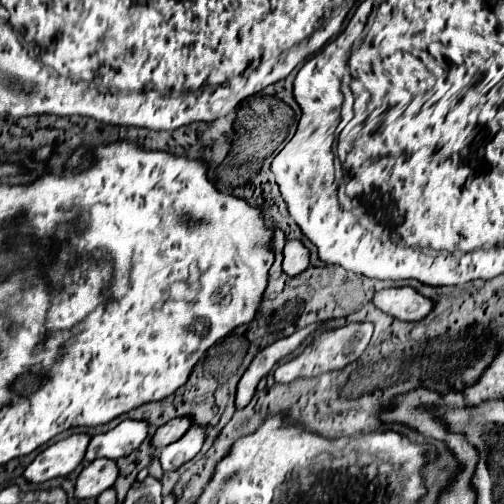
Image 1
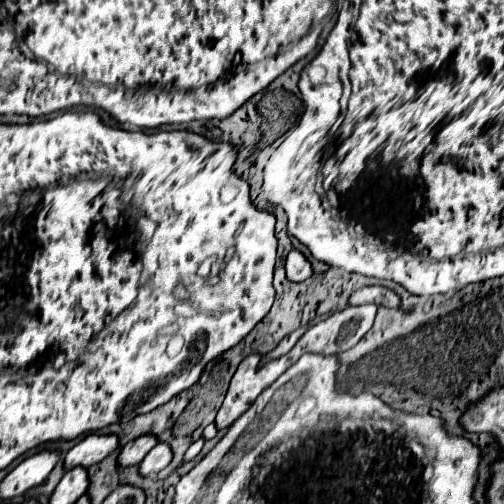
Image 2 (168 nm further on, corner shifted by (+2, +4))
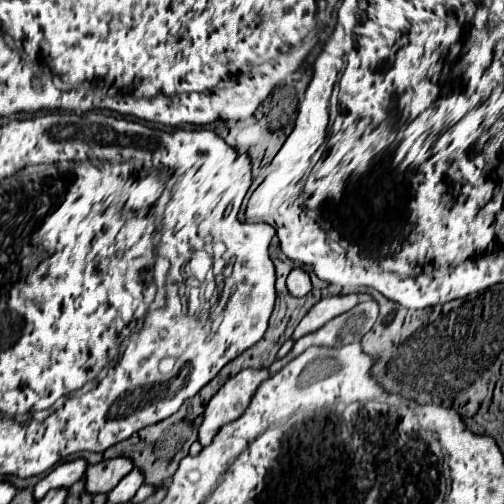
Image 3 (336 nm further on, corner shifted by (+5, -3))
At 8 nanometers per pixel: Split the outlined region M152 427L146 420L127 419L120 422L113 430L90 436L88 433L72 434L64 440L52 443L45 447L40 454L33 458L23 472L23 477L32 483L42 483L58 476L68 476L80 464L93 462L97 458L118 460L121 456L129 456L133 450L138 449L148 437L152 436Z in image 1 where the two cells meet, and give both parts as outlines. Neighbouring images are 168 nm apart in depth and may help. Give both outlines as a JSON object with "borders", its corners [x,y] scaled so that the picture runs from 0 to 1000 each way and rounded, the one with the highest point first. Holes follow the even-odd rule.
{"borders":[[[[246,833],[224,853],[183,865],[171,891],[169,919],[192,909],[234,913],[240,905],[256,905],[302,865],[302,857],[300,841],[290,833]]],[[[159,857],[103,879],[65,909],[48,933],[46,946],[63,958],[83,958],[101,948],[139,942],[159,921],[169,919],[171,891],[181,871],[175,859]]]]}

